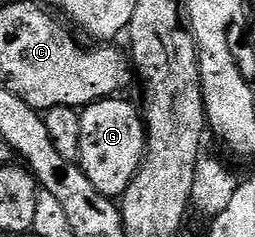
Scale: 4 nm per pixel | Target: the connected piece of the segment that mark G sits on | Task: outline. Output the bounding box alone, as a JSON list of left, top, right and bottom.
[79,98,148,198]

